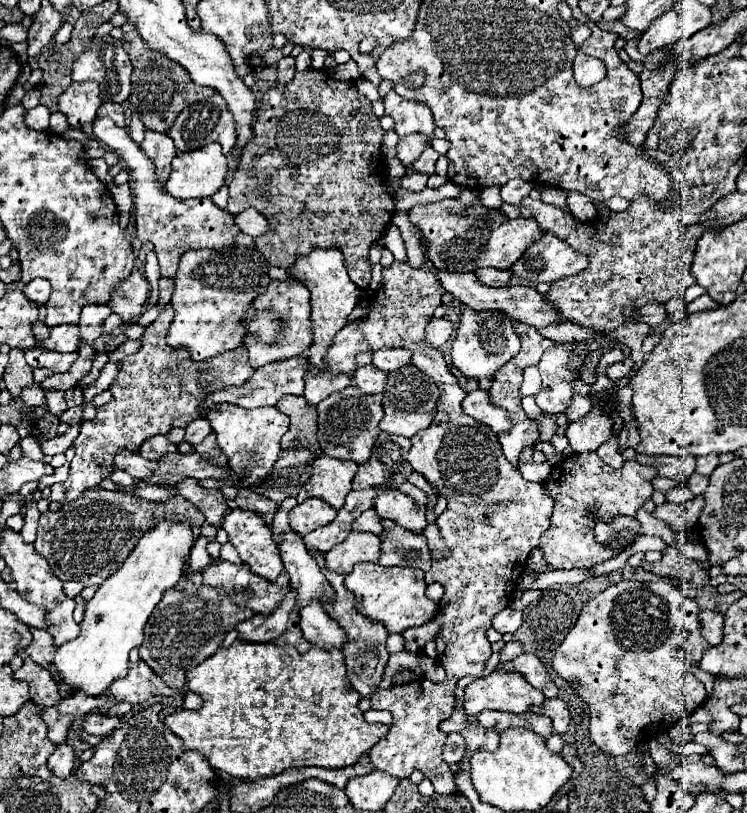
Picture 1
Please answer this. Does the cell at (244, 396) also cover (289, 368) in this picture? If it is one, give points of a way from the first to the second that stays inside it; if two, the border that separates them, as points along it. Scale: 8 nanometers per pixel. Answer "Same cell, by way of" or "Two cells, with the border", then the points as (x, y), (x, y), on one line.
Same cell, by way of (244, 392)

